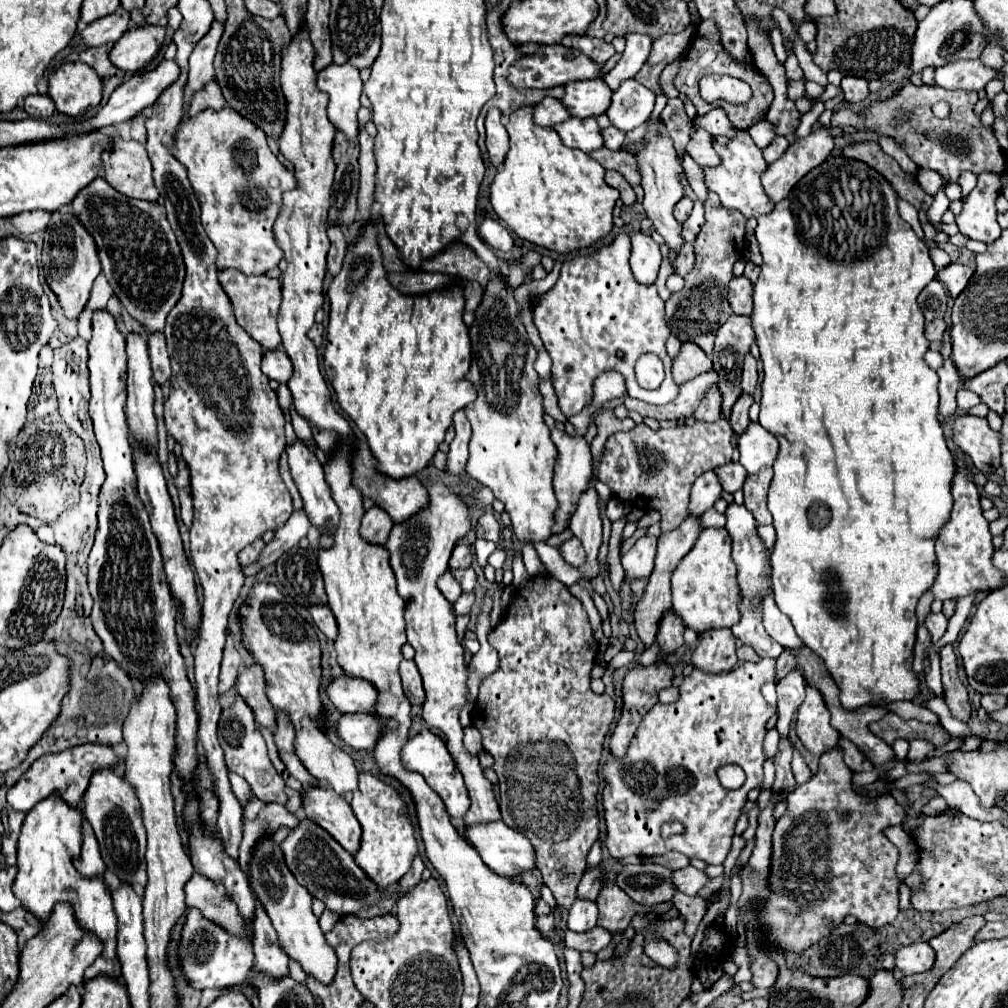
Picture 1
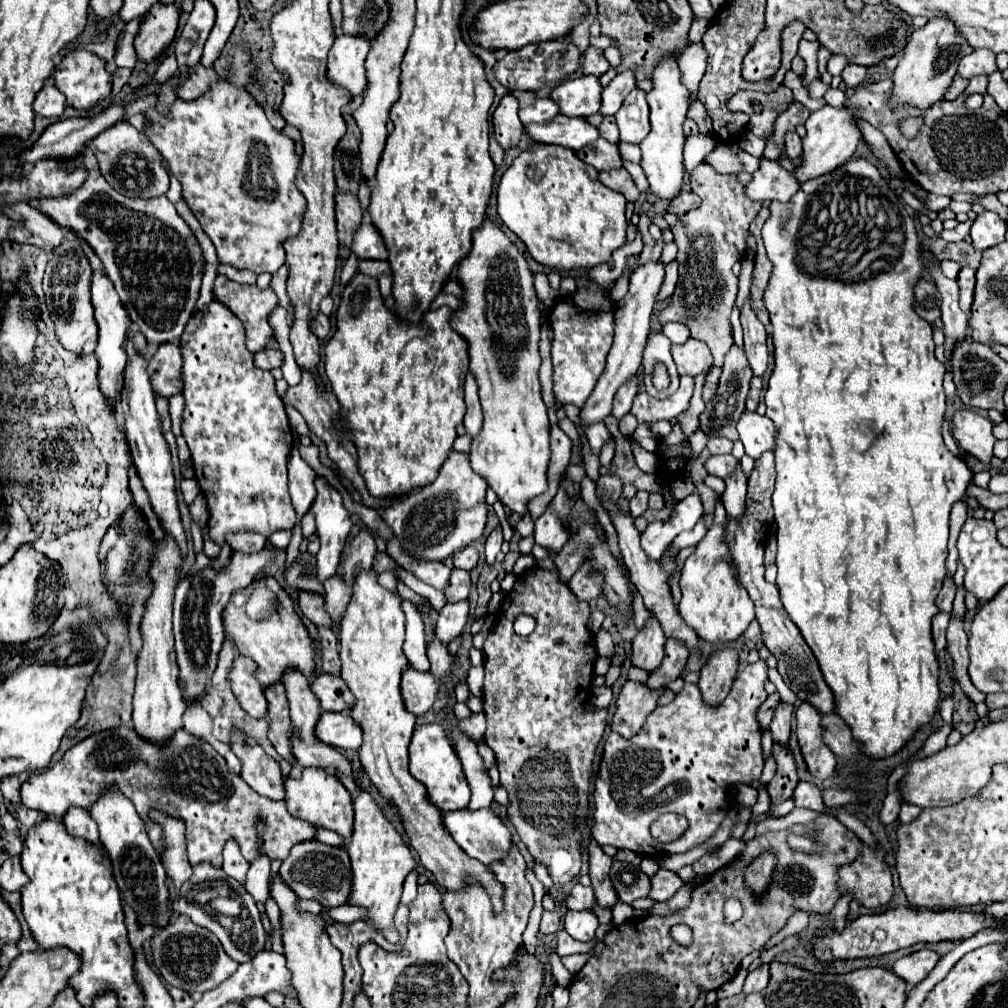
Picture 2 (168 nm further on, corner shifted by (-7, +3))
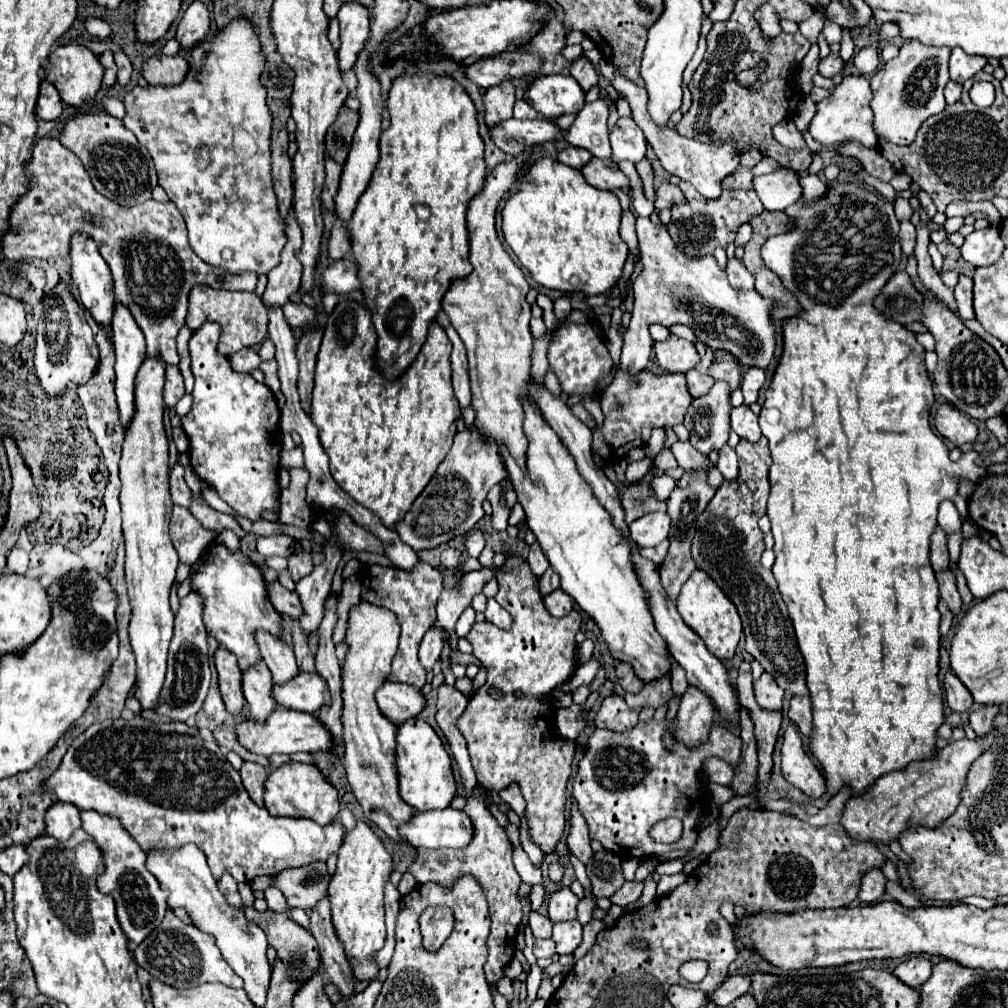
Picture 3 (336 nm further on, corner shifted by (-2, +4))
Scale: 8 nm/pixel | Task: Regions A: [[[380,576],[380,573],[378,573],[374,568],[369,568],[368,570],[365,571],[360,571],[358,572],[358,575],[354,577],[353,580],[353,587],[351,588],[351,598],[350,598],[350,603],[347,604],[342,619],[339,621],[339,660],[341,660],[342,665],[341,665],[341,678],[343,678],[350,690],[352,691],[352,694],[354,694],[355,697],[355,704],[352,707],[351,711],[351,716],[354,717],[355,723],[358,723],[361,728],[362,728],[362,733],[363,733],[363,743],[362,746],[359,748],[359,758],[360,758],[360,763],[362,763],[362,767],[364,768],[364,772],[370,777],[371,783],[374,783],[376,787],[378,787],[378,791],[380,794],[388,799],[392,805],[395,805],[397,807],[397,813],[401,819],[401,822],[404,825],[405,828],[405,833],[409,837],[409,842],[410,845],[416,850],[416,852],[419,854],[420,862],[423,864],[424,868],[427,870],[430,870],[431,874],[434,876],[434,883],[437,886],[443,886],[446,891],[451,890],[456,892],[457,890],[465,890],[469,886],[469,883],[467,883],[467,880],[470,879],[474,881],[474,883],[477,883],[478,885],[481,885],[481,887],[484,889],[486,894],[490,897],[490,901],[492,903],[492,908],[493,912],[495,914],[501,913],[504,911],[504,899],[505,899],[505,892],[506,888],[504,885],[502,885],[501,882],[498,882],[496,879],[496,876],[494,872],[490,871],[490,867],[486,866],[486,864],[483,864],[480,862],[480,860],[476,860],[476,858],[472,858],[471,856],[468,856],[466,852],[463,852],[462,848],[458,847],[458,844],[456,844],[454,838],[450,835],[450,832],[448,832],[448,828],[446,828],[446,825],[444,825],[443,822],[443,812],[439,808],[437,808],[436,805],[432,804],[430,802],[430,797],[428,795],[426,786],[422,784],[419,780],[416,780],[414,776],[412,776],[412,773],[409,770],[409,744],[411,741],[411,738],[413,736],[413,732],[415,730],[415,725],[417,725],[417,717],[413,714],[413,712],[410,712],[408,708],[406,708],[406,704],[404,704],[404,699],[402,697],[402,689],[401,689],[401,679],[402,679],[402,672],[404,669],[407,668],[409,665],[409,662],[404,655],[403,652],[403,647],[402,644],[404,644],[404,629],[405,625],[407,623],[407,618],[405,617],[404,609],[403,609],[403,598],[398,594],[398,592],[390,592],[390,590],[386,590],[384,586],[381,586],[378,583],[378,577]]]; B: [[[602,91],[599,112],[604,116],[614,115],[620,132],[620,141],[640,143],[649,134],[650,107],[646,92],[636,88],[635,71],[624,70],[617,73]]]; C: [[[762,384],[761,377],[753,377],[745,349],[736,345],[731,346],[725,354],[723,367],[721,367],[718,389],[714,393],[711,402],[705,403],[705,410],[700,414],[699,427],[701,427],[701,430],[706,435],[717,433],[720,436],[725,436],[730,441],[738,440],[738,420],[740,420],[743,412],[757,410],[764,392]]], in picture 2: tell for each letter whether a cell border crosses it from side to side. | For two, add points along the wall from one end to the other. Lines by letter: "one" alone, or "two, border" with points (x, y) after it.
A: one
B: two, border (634, 86), (622, 101), (612, 114)
C: two, border (752, 376), (744, 402), (746, 410)

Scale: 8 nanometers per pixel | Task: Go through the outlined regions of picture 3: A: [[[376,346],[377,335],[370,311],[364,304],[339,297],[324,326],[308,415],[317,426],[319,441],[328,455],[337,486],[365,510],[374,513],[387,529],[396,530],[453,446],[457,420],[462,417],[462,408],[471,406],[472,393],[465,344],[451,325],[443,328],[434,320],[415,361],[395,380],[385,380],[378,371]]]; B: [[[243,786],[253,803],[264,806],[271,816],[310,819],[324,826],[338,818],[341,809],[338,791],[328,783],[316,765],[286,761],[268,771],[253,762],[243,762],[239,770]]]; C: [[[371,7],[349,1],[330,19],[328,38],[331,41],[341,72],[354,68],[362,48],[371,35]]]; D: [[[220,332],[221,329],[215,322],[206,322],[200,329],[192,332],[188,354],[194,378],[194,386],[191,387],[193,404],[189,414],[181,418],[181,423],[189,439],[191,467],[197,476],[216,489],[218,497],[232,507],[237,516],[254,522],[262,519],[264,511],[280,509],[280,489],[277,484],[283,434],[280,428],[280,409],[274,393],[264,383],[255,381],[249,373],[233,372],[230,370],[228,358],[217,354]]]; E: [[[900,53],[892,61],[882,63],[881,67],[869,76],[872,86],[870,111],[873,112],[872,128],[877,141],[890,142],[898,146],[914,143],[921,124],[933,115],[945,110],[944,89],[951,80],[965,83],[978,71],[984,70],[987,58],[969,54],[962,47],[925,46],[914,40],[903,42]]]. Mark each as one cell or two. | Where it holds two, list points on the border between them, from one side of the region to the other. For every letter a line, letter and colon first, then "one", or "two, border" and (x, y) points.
A: two, border (445, 328), (445, 334), (451, 345), (449, 351), (451, 386), (461, 408)
B: two, border (269, 771), (263, 784), (264, 805)
C: two, border (336, 18), (340, 39), (337, 54)
D: one
E: two, border (952, 48), (947, 62), (950, 79)

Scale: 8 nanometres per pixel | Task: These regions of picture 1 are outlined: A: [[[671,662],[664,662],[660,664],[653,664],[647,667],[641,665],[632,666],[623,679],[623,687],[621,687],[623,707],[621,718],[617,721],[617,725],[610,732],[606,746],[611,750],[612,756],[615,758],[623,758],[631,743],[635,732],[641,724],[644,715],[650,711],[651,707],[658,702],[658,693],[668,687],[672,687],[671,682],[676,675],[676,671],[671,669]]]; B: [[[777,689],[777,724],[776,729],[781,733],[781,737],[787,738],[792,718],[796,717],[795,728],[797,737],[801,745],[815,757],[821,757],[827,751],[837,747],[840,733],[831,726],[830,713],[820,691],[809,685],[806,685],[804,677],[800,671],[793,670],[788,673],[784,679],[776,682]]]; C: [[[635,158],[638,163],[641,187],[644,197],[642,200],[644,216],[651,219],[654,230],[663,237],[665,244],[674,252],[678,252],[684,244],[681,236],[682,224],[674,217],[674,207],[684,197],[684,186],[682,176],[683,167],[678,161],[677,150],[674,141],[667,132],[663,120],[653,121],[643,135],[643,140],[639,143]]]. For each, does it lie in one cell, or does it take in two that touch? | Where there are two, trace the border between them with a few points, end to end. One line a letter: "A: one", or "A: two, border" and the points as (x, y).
A: one
B: two, border (806, 685), (804, 698), (796, 708), (795, 715)
C: one

